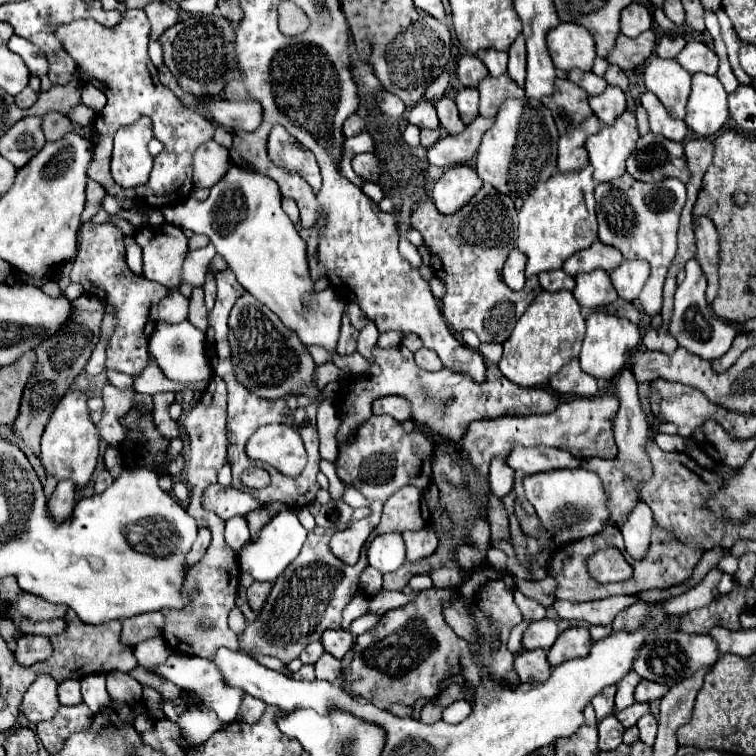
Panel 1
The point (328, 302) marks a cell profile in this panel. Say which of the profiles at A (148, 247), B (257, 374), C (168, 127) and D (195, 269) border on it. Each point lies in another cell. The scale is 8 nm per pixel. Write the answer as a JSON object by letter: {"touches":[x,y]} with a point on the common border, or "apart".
{"A":{"touches":[174,225]},"B":{"touches":[278,318]},"C":{"touches":[175,204]},"D":{"touches":[214,246]}}

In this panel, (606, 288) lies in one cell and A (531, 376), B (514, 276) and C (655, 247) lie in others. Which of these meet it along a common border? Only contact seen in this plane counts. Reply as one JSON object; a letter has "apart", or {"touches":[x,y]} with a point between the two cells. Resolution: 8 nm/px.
{"A":{"touches":[576,300]},"B":"apart","C":"apart"}

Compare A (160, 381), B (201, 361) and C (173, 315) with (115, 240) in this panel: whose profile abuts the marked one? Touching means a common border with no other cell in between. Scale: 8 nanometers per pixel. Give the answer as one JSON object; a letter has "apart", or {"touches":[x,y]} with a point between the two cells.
{"A":{"touches":[142,370]},"B":{"touches":[148,340]},"C":{"touches":[157,307]}}

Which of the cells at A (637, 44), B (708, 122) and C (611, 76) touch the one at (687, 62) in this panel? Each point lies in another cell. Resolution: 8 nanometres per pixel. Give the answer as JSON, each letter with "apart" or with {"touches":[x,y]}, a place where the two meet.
{"A":"apart","B":{"touches":[703,73]},"C":"apart"}

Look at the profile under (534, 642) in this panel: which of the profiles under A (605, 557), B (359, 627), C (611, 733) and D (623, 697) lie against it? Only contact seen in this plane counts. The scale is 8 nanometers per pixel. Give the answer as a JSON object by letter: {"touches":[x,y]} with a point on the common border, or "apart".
{"A":"apart","B":"apart","C":"apart","D":"apart"}

